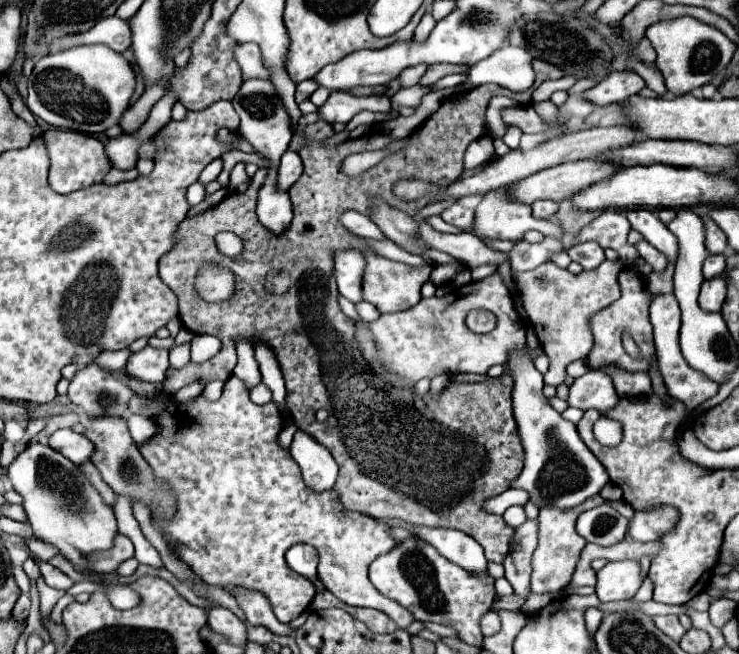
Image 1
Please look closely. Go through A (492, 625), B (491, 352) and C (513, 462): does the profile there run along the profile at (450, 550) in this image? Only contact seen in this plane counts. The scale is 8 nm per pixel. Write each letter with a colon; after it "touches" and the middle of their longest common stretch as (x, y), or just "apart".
A: apart
B: apart
C: touches (457, 530)

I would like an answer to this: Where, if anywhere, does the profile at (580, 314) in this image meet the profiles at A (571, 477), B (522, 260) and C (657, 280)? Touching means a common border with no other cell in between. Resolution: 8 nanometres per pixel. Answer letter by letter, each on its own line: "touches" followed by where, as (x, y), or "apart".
A: touches (536, 335)
B: touches (530, 270)
C: apart

